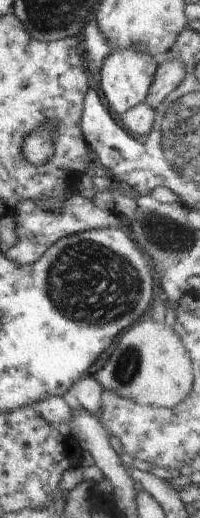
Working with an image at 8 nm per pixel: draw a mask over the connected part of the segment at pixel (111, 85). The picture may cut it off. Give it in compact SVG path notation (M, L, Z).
M117 49L117 51L109 53L102 61L101 89L105 93L105 99L117 115L121 116L123 113L127 113L131 107L146 101L158 64L151 55L133 51L133 49Z

